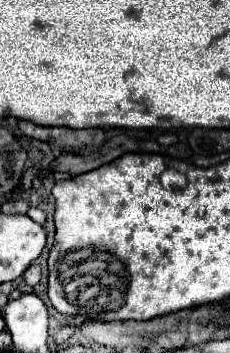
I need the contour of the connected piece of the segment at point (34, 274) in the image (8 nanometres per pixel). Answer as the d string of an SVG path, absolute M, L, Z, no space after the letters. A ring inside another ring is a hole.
M33 262L27 270L25 270L25 274L23 274L23 280L29 284L29 286L35 286L37 282L39 282L39 278L41 278L41 270L39 270L39 262Z

